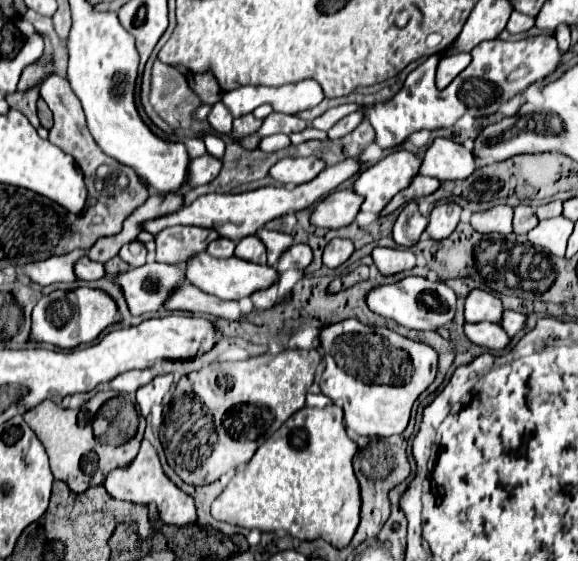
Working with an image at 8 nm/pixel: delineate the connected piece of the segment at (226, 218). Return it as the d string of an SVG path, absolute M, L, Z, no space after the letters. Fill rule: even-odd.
M347 158L345 162L327 166L321 174L317 174L311 182L299 184L295 188L285 188L285 186L263 186L257 190L249 190L249 192L241 192L241 194L203 194L197 200L193 200L191 204L179 208L173 214L149 220L143 224L143 228L151 234L161 232L167 226L175 226L175 224L193 224L193 226L201 226L201 228L211 228L211 230L219 230L221 238L229 238L233 242L239 242L245 236L257 234L269 220L275 220L283 214L289 212L299 212L309 208L315 200L327 196L331 190L335 190L339 184L343 184L347 178L351 178L353 174L357 174L361 168L361 160L357 158Z

